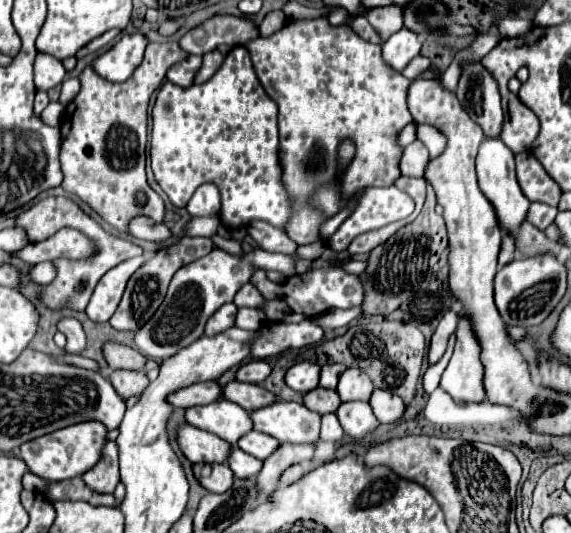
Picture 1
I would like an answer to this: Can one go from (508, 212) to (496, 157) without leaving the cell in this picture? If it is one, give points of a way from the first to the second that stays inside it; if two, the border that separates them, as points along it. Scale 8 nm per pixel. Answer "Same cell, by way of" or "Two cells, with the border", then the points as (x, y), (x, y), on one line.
Same cell, by way of (492, 185)

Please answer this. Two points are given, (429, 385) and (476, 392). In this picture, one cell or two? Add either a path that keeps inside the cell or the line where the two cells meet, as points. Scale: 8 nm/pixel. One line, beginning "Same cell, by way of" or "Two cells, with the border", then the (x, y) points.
Two cells, with the border (439, 385), (442, 375), (446, 367), (448, 367), (448, 363), (450, 363), (452, 353), (454, 353), (454, 345), (456, 345), (455, 333)

